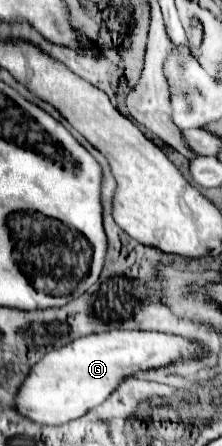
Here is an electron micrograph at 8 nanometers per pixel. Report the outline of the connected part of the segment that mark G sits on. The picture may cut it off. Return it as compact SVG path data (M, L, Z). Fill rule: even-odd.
M106 331L106 333L96 333L96 335L86 335L80 339L74 339L66 347L60 347L56 351L46 353L30 371L26 381L22 383L18 395L16 395L16 411L22 413L24 417L42 423L42 425L62 425L68 423L76 417L82 417L86 411L98 407L104 403L112 391L122 383L122 379L134 375L136 371L148 371L156 367L168 367L184 359L202 359L206 355L206 349L180 335L168 335L160 331Z

